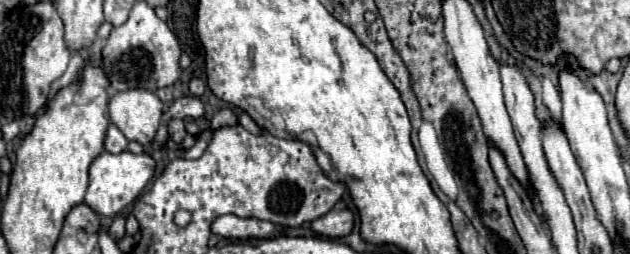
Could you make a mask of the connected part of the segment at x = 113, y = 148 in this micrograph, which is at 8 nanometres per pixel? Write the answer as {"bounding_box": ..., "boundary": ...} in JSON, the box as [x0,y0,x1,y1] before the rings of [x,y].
{"bounding_box":[105,126,127,152],"boundary":[[[109,126],[107,128],[107,136],[105,136],[105,150],[107,152],[123,152],[127,148],[127,138],[121,134],[121,130],[117,126]]]}

